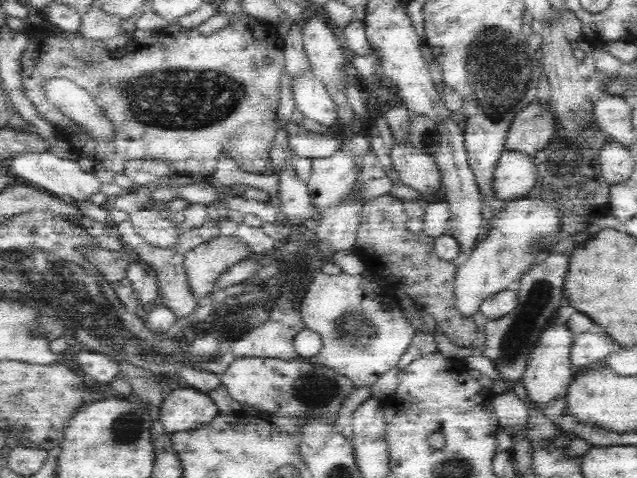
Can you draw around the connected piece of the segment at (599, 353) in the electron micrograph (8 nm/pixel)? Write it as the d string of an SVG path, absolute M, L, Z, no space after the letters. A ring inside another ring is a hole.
M587 332L575 335L570 348L571 369L575 372L583 372L601 367L609 354L619 350L617 344L611 340L607 334L599 336L599 334Z

